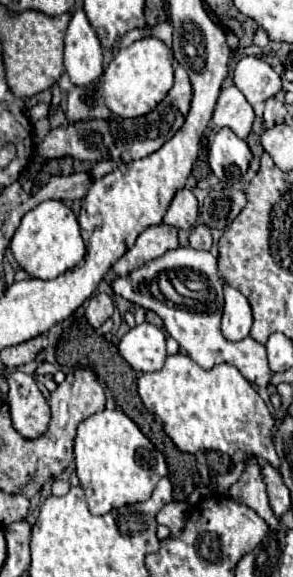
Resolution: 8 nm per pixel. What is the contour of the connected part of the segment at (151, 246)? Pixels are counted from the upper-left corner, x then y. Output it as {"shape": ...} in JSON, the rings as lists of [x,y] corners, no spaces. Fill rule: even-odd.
{"shape":[[[165,223],[157,225],[157,227],[149,227],[145,229],[139,239],[135,241],[135,245],[111,267],[117,275],[125,277],[131,269],[151,261],[151,259],[157,259],[161,257],[163,253],[171,251],[171,249],[177,249],[179,243],[177,243],[177,229],[175,227],[169,227]]]}

